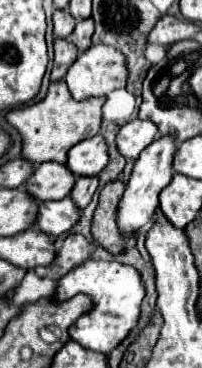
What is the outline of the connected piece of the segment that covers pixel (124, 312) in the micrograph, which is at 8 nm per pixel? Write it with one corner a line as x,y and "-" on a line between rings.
87,260
81,266
67,272
55,288
53,298
57,302
65,302
75,294
87,294
93,300
93,308
85,312
71,328
69,338
87,350
109,352
113,350
127,334
135,328
139,318
139,306
145,296
145,288
141,284
141,276
133,266
125,266
119,262
103,262
103,260

